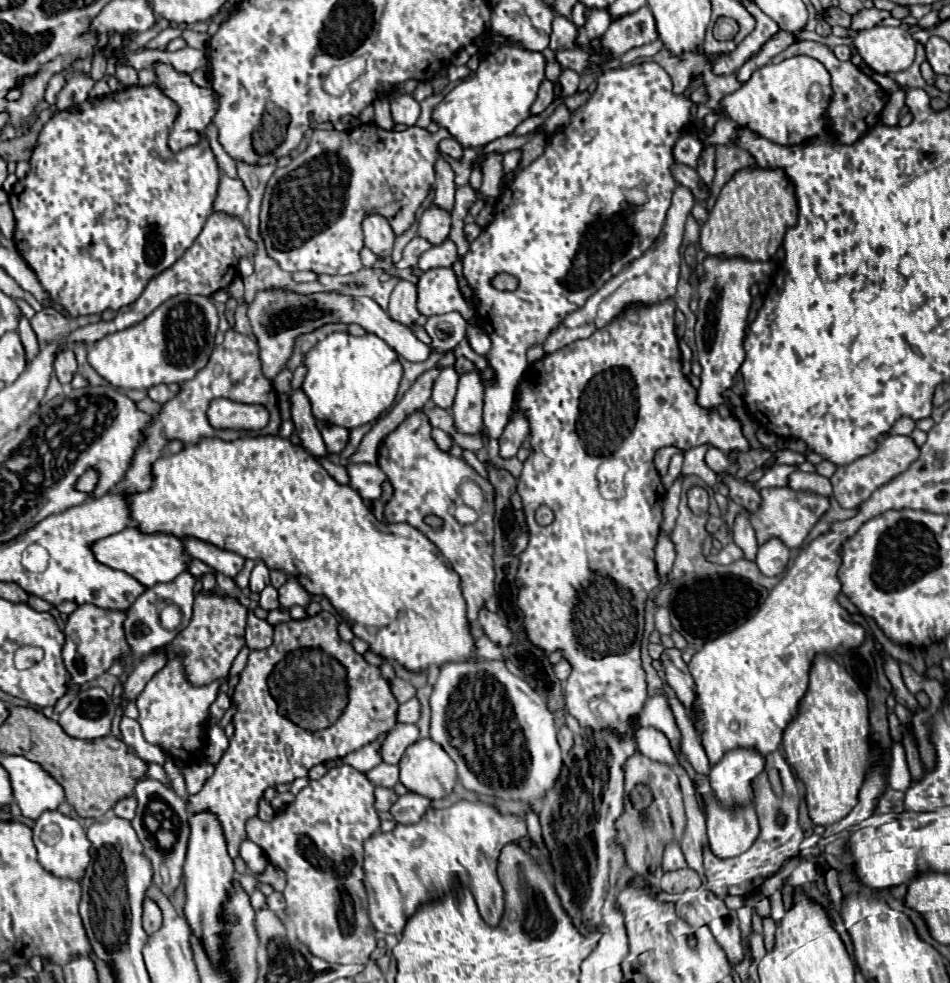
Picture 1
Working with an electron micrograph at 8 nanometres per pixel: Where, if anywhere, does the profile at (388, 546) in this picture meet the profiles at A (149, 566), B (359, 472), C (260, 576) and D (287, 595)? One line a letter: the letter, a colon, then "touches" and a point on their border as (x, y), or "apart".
A: touches (157, 533)
B: touches (359, 494)
C: touches (264, 562)
D: touches (301, 584)

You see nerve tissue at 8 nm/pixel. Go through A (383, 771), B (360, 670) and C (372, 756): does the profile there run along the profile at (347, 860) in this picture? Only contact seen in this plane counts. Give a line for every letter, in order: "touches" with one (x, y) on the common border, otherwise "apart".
A: touches (370, 780)
B: touches (245, 825)
C: touches (354, 768)

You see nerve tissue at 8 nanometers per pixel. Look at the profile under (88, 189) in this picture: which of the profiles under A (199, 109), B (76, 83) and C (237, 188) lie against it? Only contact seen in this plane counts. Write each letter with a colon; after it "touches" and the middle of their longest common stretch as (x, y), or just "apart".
A: touches (173, 122)
B: touches (65, 110)
C: touches (216, 192)

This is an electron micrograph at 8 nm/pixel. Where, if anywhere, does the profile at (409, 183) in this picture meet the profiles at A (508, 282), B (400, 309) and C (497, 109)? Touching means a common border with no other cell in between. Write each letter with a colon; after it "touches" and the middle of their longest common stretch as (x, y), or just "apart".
A: apart
B: apart
C: touches (445, 129)

